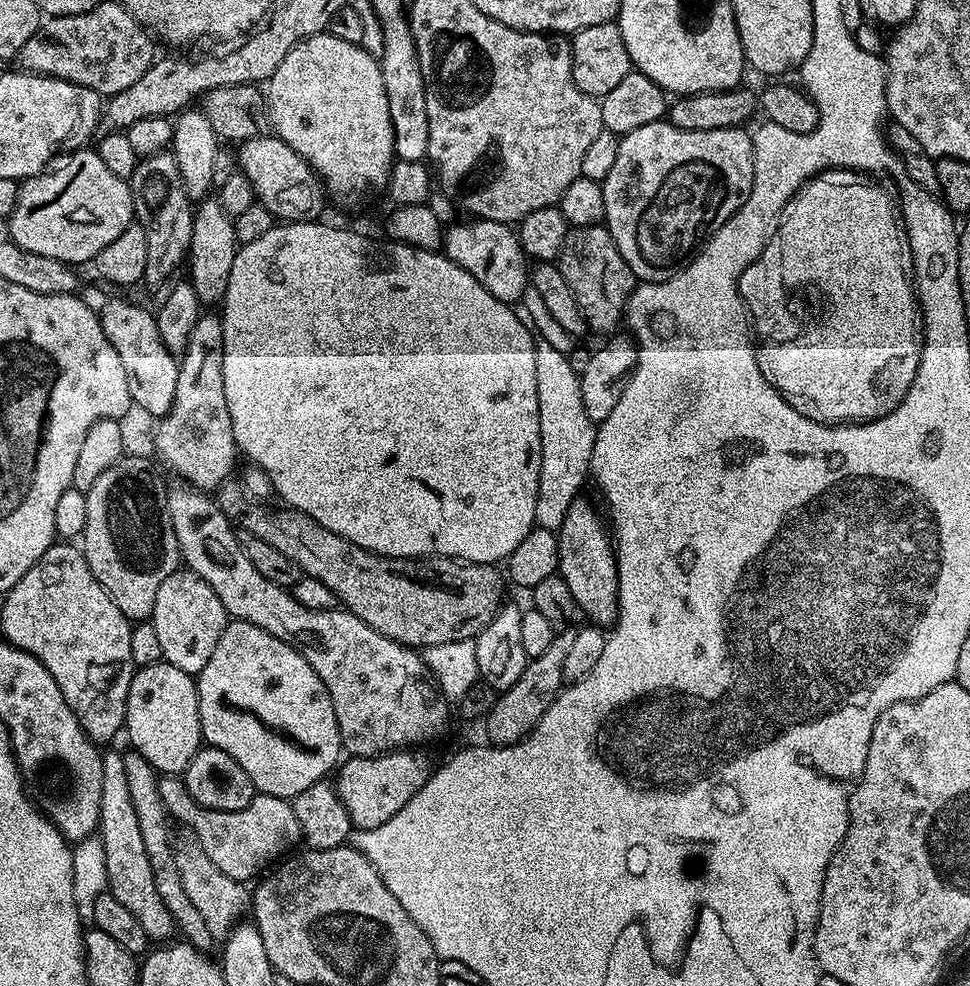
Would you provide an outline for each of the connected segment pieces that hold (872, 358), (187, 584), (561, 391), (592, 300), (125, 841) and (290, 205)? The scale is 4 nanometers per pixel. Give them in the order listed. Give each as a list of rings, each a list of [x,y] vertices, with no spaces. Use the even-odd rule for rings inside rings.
[[[829,168],[805,182],[781,210],[776,232],[768,240],[762,254],[740,276],[740,299],[744,301],[751,323],[755,325],[755,335],[764,336],[764,345],[756,348],[758,370],[762,370],[766,382],[770,382],[770,386],[774,386],[786,403],[798,410],[798,414],[819,424],[835,426],[868,420],[872,416],[884,417],[885,413],[891,412],[904,401],[920,365],[919,308],[913,301],[916,286],[906,267],[906,258],[912,254],[908,231],[904,229],[904,217],[894,207],[893,197],[891,200],[872,180],[875,179],[847,168]]]
[[[178,570],[158,586],[158,598],[154,598],[154,610],[150,623],[158,633],[158,642],[167,663],[178,666],[178,670],[189,674],[199,674],[210,662],[222,630],[229,624],[228,611],[218,602],[218,594],[198,578],[198,574]]]
[[[543,338],[537,339],[534,370],[538,378],[538,418],[542,442],[536,524],[558,530],[566,518],[566,510],[570,510],[570,506],[581,495],[580,487],[584,479],[589,479],[598,424],[590,418],[590,414],[586,414],[586,406],[582,406],[580,376],[574,374],[568,361],[568,352],[563,347],[555,348]]]
[[[591,224],[581,228],[569,227],[558,263],[562,270],[562,278],[570,282],[570,290],[574,290],[574,298],[578,298],[578,306],[586,318],[589,329],[593,333],[611,333],[615,329],[612,327],[619,320],[621,323],[625,319],[628,300],[636,289],[638,277],[630,270],[626,258],[622,258],[607,227],[604,224]]]
[[[105,751],[100,757],[102,762],[102,802],[100,803],[100,823],[98,835],[104,844],[107,891],[112,893],[138,923],[146,930],[149,941],[164,942],[168,935],[176,932],[176,923],[172,920],[162,894],[154,887],[154,874],[150,871],[150,858],[146,858],[146,846],[142,842],[142,830],[138,827],[138,817],[134,814],[134,802],[130,800],[130,789],[126,786],[126,762],[124,752]]]
[[[255,136],[243,141],[238,148],[238,168],[250,182],[256,200],[277,221],[293,224],[306,224],[321,219],[326,201],[326,189],[323,180],[316,175],[308,163],[305,162],[279,136]]]

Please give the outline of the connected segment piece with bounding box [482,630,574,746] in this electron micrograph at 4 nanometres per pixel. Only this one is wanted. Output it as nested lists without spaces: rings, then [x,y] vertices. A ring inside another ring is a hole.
[[[557,631],[554,642],[542,654],[531,657],[522,670],[522,678],[514,682],[514,686],[503,689],[494,702],[494,710],[482,721],[484,732],[488,735],[487,743],[492,746],[516,744],[523,736],[534,730],[534,726],[546,714],[546,710],[556,700],[557,694],[565,687],[566,681],[562,674],[562,666],[566,663],[566,654],[574,643],[574,631]]]

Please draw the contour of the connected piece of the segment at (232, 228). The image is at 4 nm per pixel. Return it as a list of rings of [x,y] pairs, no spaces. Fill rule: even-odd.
[[[205,198],[195,205],[192,213],[192,237],[190,238],[190,250],[186,261],[186,272],[190,283],[194,286],[194,292],[198,294],[201,305],[219,305],[226,294],[226,286],[230,286],[230,269],[234,267],[236,257],[236,226],[233,217],[228,215],[228,211],[220,204],[219,199]]]

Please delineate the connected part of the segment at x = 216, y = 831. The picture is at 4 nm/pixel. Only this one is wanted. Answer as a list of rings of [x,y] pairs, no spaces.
[[[161,779],[160,793],[169,817],[175,823],[177,820],[178,823],[190,828],[191,839],[196,841],[206,857],[210,858],[222,874],[228,875],[234,881],[255,881],[265,869],[275,865],[289,850],[295,849],[296,843],[298,845],[301,843],[298,818],[291,803],[283,796],[257,794],[242,810],[210,810],[194,802],[183,779]]]

